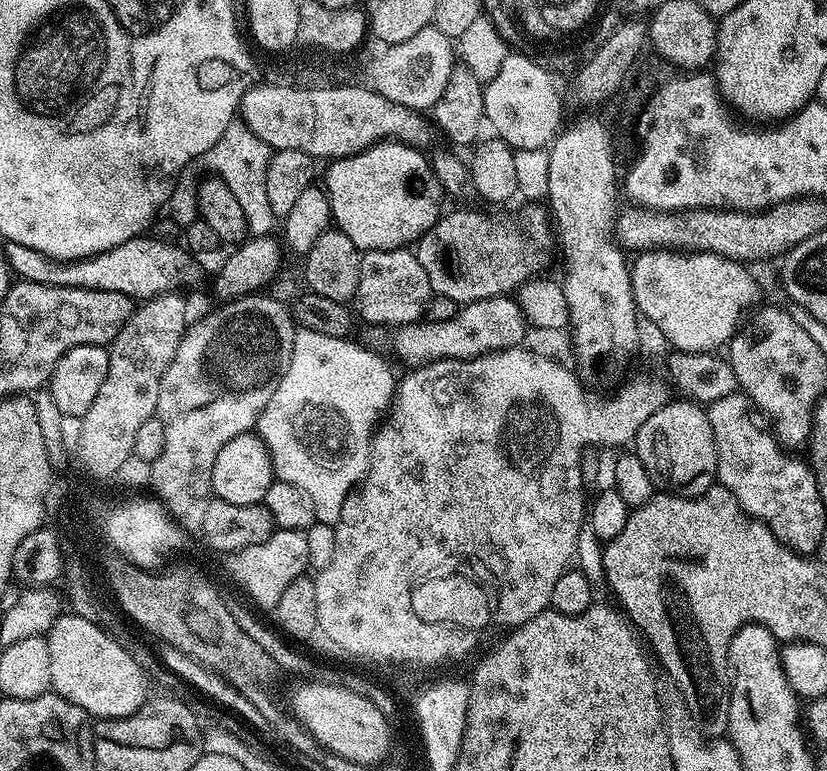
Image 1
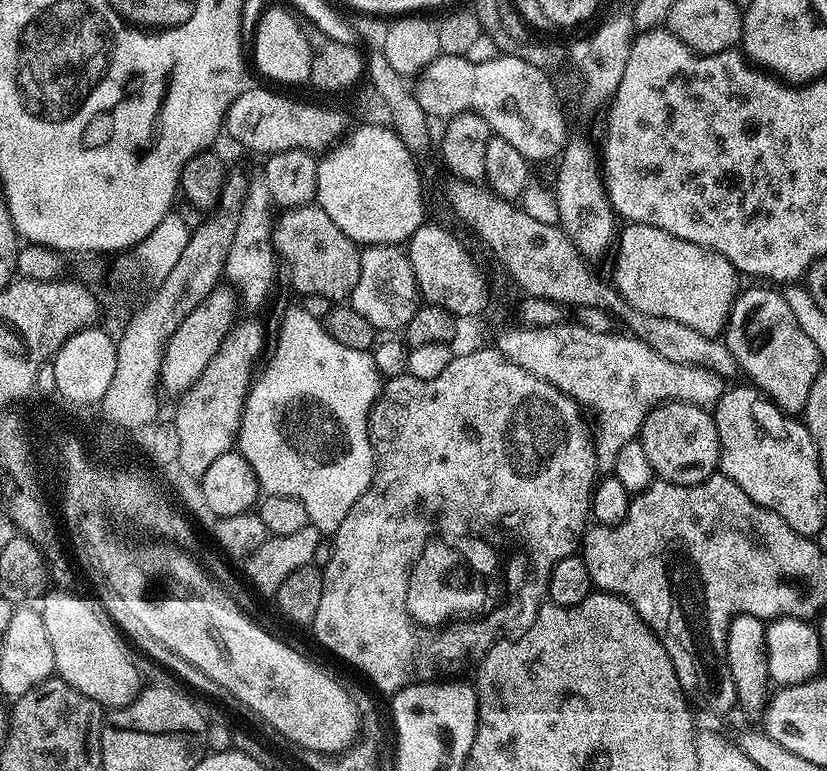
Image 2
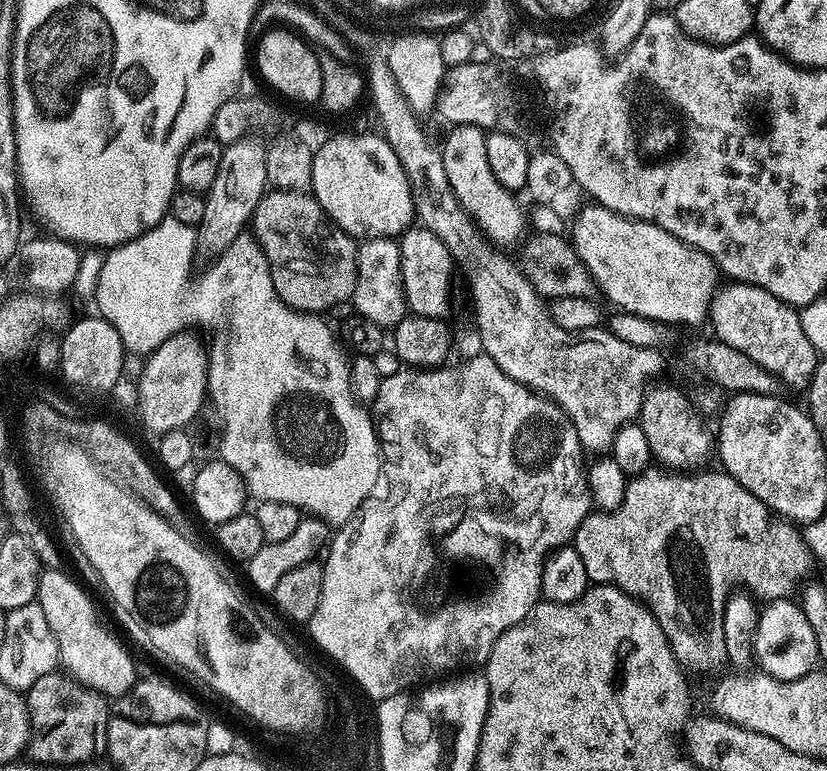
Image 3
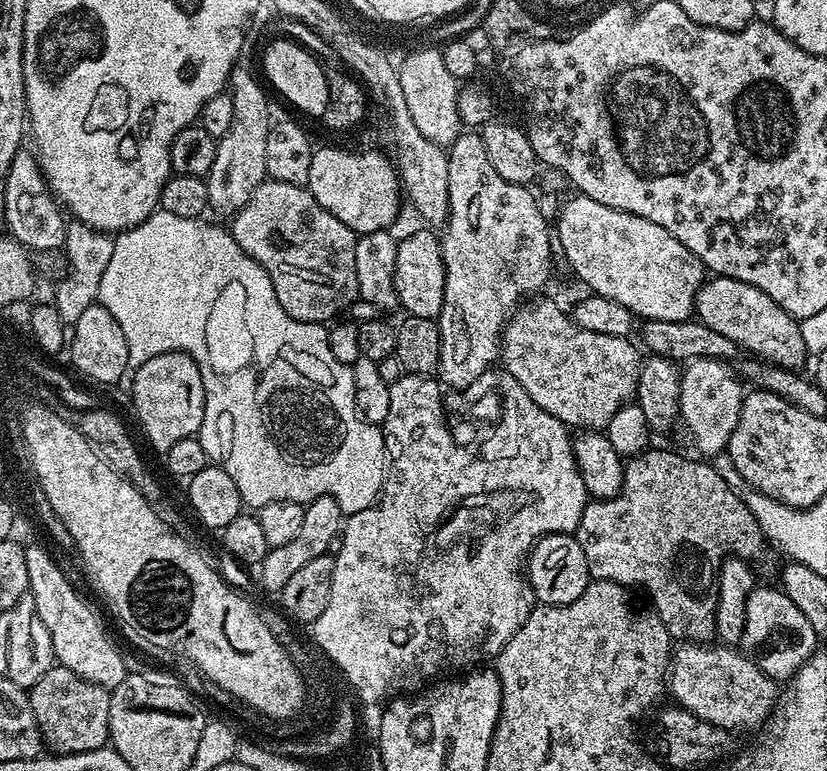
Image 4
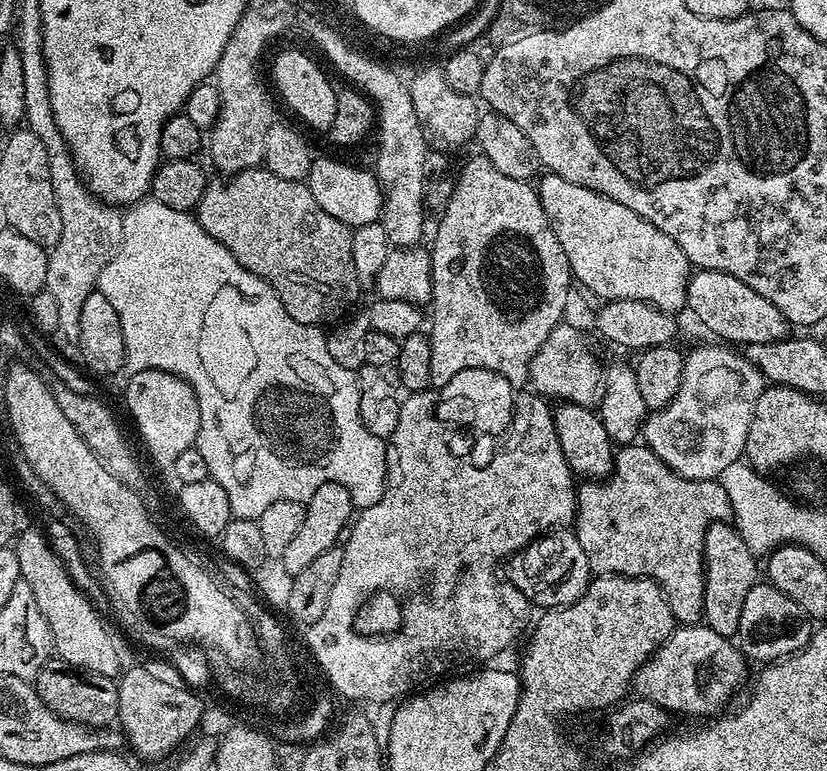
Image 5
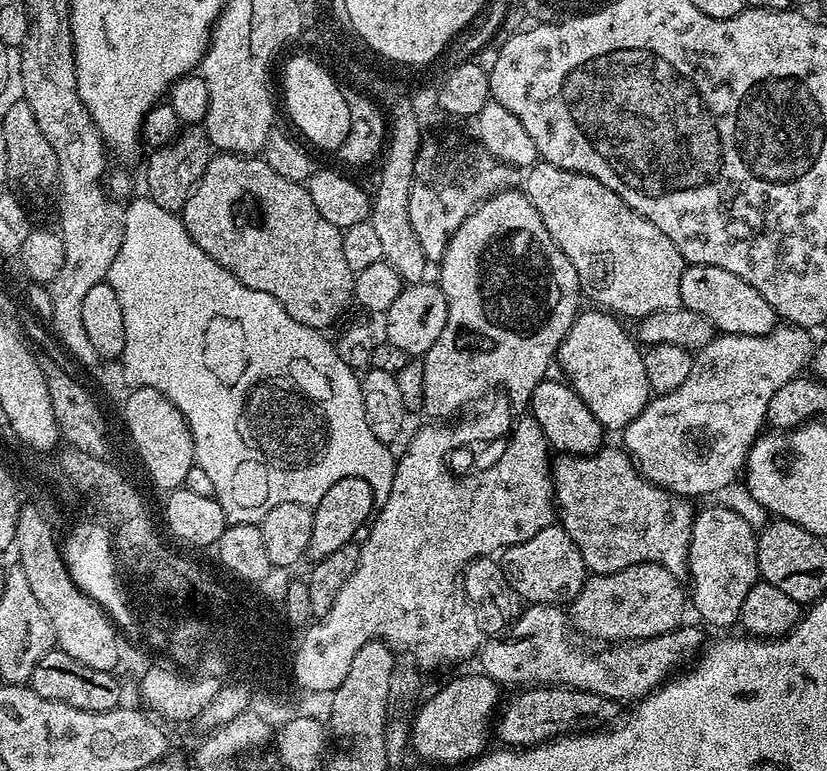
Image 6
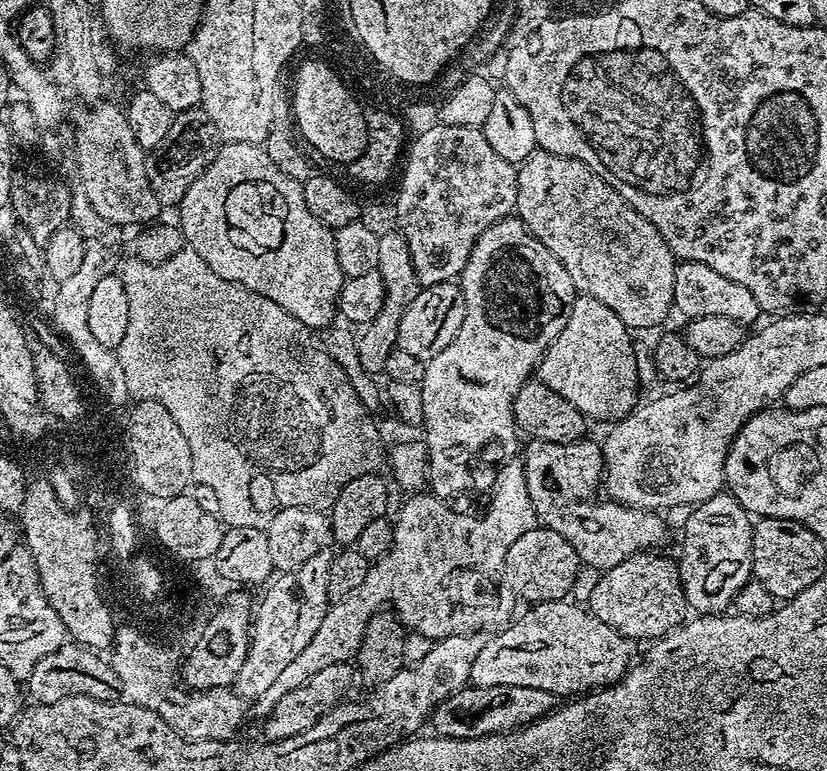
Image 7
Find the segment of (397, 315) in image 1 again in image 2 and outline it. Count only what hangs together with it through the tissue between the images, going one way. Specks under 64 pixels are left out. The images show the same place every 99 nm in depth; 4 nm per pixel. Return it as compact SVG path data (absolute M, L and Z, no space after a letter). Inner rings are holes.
M370 244L361 251L358 286L354 286L350 303L362 318L366 318L366 322L370 322L370 326L384 330L395 324L407 325L420 299L420 286L407 251L390 244Z

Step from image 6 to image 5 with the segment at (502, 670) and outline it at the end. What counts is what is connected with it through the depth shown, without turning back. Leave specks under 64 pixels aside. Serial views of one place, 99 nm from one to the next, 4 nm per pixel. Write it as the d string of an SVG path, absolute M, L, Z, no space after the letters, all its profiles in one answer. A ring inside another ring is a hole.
M703 622L681 624L673 627L666 642L636 672L634 692L639 699L654 702L672 714L685 712L688 716L712 718L731 705L728 703L744 676L744 664L744 653L729 637L714 634Z

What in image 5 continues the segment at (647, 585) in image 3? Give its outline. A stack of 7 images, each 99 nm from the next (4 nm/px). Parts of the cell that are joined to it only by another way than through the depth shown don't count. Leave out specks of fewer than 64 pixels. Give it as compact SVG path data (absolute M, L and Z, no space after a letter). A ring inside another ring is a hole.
M633 442L623 445L615 453L612 473L607 478L599 482L584 482L579 485L576 493L576 511L574 531L582 550L586 554L589 573L598 576L643 576L645 580L653 580L664 592L666 602L672 611L673 621L677 625L701 623L704 615L704 539L706 538L706 530L712 524L732 520L730 498L726 498L726 490L720 485L719 479L691 480L690 478L682 478L682 474L670 470L670 466L666 466L666 462L662 462L662 458L658 458L658 454L650 451L647 444Z

